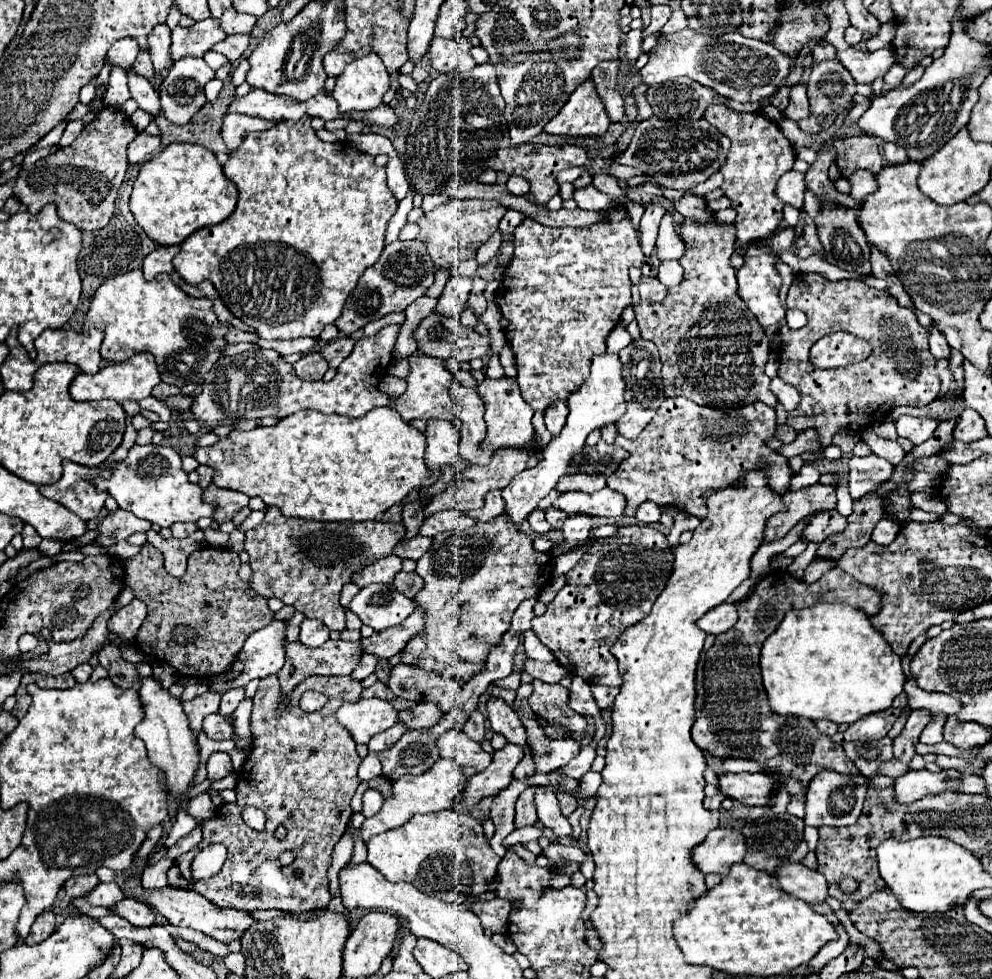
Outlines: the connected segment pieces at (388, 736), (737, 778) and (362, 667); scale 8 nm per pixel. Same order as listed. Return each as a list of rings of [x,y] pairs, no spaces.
[[[396,723],[394,727],[390,727],[390,729],[386,729],[384,733],[376,735],[376,737],[368,743],[368,749],[374,751],[374,753],[380,753],[380,751],[392,747],[392,745],[394,745],[406,731],[408,731],[408,727],[406,727],[404,723]]]
[[[722,773],[718,787],[744,805],[770,805],[778,791],[778,783],[766,773]]]
[[[364,653],[364,655],[362,655],[362,661],[360,661],[360,665],[354,669],[352,677],[358,679],[358,681],[362,681],[362,679],[368,677],[370,673],[374,673],[376,665],[378,665],[378,657],[372,655],[372,653]]]

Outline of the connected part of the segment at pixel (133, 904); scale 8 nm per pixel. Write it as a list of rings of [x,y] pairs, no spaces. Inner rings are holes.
[[[124,899],[122,903],[114,905],[112,907],[120,917],[124,917],[126,921],[130,921],[132,925],[140,925],[140,927],[152,927],[156,923],[156,915],[154,911],[144,905],[144,903],[138,903],[134,899]]]

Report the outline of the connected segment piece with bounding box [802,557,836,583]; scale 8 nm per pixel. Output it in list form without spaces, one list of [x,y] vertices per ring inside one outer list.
[[[814,557],[814,561],[806,567],[806,571],[804,571],[804,581],[806,583],[814,583],[814,581],[818,581],[824,573],[828,573],[830,569],[834,569],[836,567],[836,561],[834,559],[824,559],[824,557]]]

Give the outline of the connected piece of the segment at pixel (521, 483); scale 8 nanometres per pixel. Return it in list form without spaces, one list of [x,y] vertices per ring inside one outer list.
[[[598,355],[592,361],[592,371],[590,377],[586,379],[586,385],[582,385],[582,389],[578,389],[578,393],[572,393],[568,399],[568,421],[564,425],[564,429],[560,431],[558,437],[554,437],[544,449],[542,449],[542,459],[538,461],[536,469],[526,469],[520,475],[514,477],[514,481],[502,489],[502,497],[506,501],[506,513],[510,515],[510,519],[520,525],[530,511],[534,511],[540,503],[540,499],[544,499],[558,483],[558,479],[568,471],[568,465],[572,461],[572,457],[576,453],[582,451],[586,437],[594,431],[594,429],[602,429],[610,423],[616,423],[624,411],[626,411],[626,401],[624,401],[624,379],[622,379],[622,365],[618,355]]]

